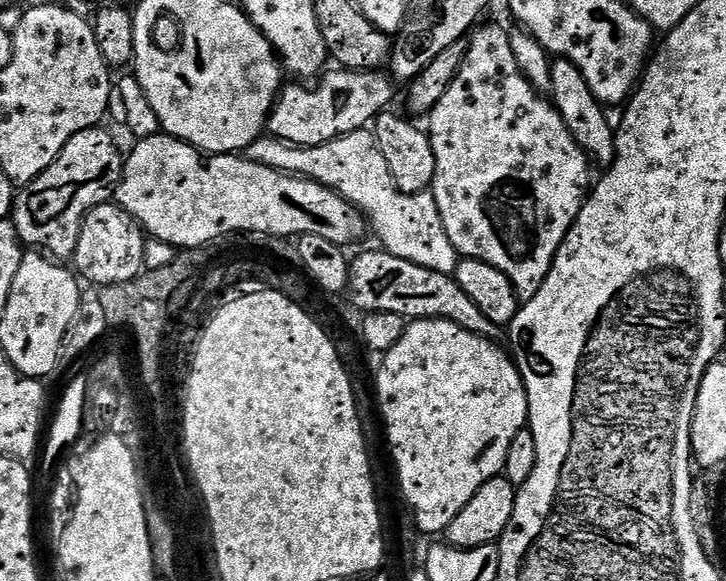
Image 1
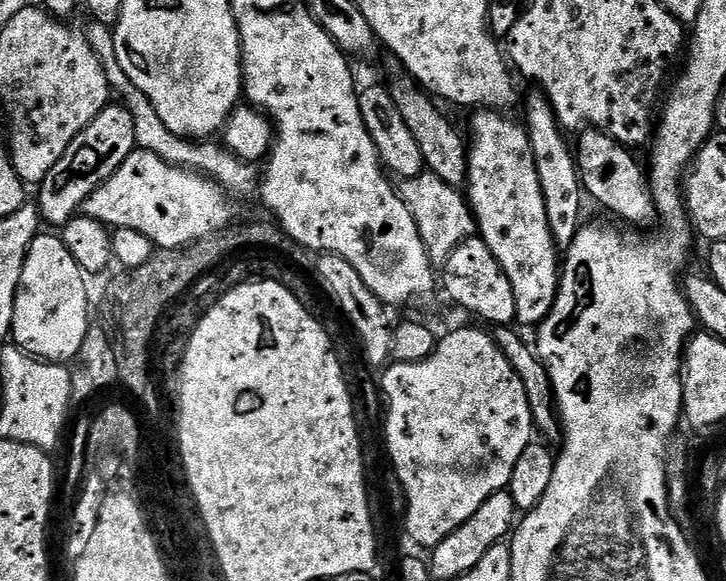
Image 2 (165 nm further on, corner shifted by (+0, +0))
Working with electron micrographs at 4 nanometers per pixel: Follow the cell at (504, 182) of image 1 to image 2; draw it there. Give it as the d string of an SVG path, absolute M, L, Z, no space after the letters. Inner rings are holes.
M480 110L473 116L476 117L472 120L472 140L470 136L468 144L466 199L476 215L479 239L490 246L494 258L498 258L498 266L502 266L506 278L510 278L510 287L514 290L515 323L539 326L550 314L556 292L560 289L562 256L552 237L528 129L523 123L515 124L508 114L500 110Z

